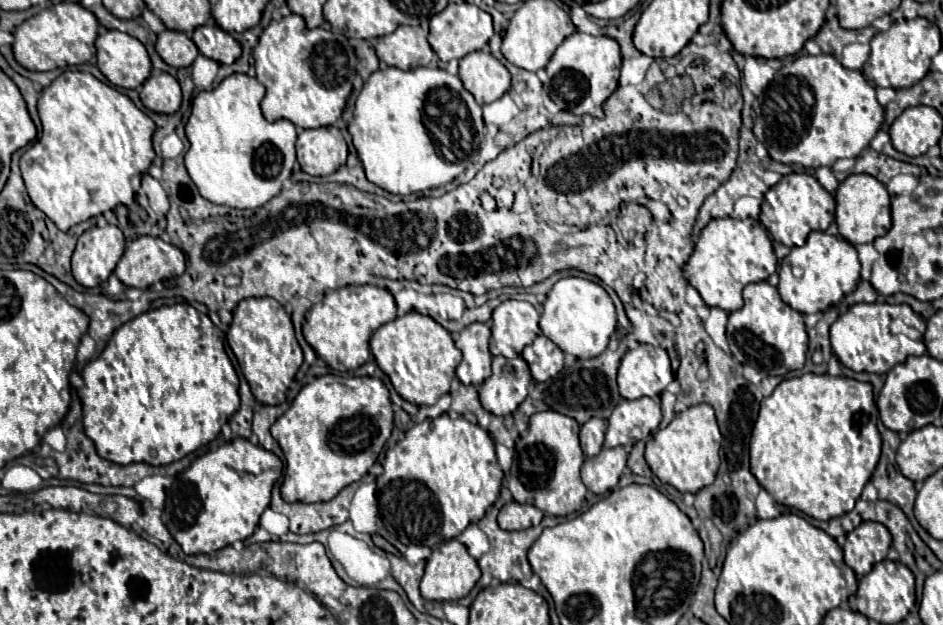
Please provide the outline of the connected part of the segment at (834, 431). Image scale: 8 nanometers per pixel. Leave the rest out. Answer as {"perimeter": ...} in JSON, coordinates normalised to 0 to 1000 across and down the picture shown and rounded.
{"perimeter":[[[850,598],[829,608],[806,646],[806,662],[795,701],[795,752],[825,806],[844,813],[867,832],[893,826],[906,813],[906,803],[931,742],[935,701],[929,675],[931,653],[920,611],[880,598]]]}

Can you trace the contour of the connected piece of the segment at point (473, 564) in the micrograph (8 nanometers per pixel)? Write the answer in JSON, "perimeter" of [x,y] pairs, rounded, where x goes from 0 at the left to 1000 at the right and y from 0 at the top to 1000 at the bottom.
{"perimeter":[[[479,861],[479,864],[473,864],[471,870],[467,870],[458,883],[458,890],[454,893],[452,915],[450,915],[448,931],[445,931],[445,950],[452,960],[464,960],[464,963],[488,960],[488,957],[498,950],[498,944],[503,941],[507,925],[509,925],[507,899],[496,886],[496,880],[494,880],[494,874],[490,867]]]}

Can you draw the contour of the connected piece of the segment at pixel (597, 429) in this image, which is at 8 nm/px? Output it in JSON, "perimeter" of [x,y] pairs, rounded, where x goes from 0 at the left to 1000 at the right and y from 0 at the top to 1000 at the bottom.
{"perimeter":[[[628,669],[615,685],[615,710],[617,710],[619,730],[624,733],[632,730],[638,720],[641,691],[643,691],[643,675],[636,669]]]}

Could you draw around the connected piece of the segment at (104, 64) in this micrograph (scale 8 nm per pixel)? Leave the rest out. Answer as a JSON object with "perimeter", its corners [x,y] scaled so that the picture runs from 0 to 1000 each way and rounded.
{"perimeter":[[[115,48],[102,61],[102,96],[106,115],[127,141],[151,138],[161,112],[151,67],[123,48]]]}

